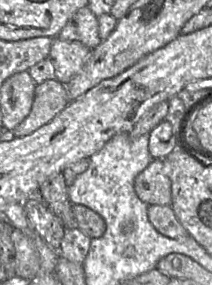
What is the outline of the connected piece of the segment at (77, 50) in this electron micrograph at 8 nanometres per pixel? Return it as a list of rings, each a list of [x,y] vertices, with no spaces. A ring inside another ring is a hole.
[[[54,37],[47,58],[52,65],[53,77],[67,85],[88,62],[90,54],[91,50],[78,41]]]

